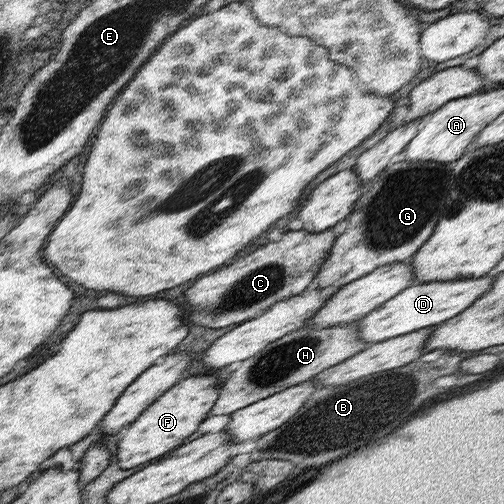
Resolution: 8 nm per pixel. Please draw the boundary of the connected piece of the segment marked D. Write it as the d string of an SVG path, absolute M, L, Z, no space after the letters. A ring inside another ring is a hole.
M492 270L484 278L478 278L478 280L414 283L388 300L388 303L373 308L370 313L360 319L357 322L359 326L358 336L370 344L381 343L382 340L394 338L400 334L408 334L408 332L414 332L418 328L446 322L448 318L452 318L452 316L460 314L462 310L466 310L468 306L472 306L474 300L478 300L478 296L488 292L492 288L496 274L498 274L498 270Z

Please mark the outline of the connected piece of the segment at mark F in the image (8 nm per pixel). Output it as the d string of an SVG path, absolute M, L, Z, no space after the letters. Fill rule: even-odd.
M200 374L189 376L178 381L170 390L167 390L160 398L156 399L138 418L127 426L126 434L122 432L118 442L118 454L120 468L128 470L142 464L160 458L184 445L192 434L198 431L198 426L204 422L212 410L219 395L218 378Z

